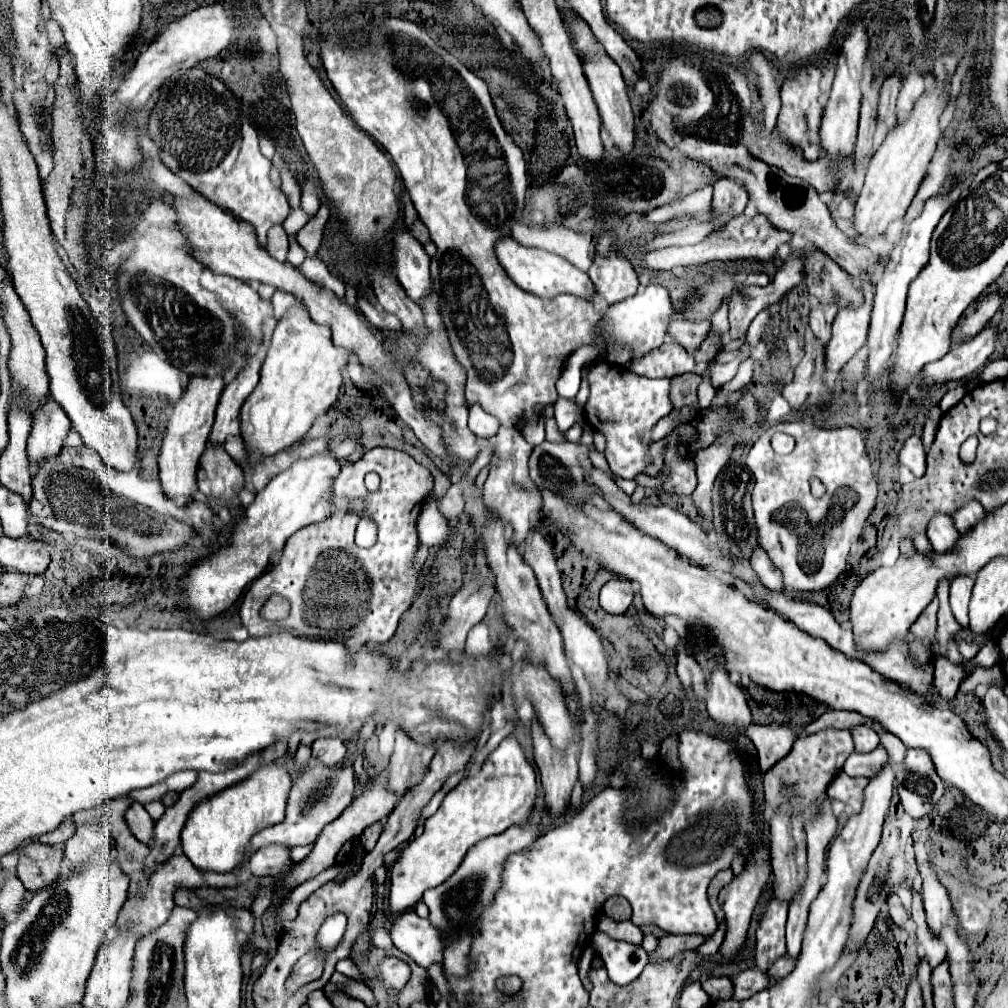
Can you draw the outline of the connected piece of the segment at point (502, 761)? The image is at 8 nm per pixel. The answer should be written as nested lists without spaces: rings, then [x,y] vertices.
[[[508,736],[500,746],[484,760],[476,776],[464,778],[454,790],[450,790],[438,812],[424,820],[424,832],[408,842],[400,858],[390,868],[390,908],[394,914],[412,908],[432,886],[440,886],[450,878],[466,852],[480,840],[502,834],[512,824],[524,824],[534,808],[536,800],[536,772],[528,764],[520,742]]]

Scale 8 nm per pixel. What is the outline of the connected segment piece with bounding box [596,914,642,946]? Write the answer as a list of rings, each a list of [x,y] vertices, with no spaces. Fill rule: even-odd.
[[[600,914],[596,927],[614,940],[624,940],[624,942],[630,942],[636,946],[642,944],[642,930],[636,924],[632,924],[630,920],[615,922],[604,914]]]

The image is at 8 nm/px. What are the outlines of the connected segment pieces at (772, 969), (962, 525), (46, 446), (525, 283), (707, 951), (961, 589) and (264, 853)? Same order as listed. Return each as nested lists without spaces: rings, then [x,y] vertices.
[[[784,954],[776,962],[772,962],[772,966],[768,966],[768,970],[766,970],[766,976],[770,980],[770,986],[774,986],[778,980],[786,978],[794,970],[796,962],[798,962],[798,958],[792,958],[788,954]]]
[[[976,500],[964,502],[964,506],[960,510],[956,510],[956,514],[952,514],[954,526],[960,534],[966,534],[968,526],[974,526],[980,518],[984,518],[984,508]]]
[[[48,398],[46,404],[34,414],[34,424],[26,448],[32,474],[40,470],[42,462],[52,460],[60,454],[62,440],[68,434],[70,426],[72,426],[70,418],[54,402],[54,398]]]
[[[504,236],[502,240],[496,242],[496,258],[500,262],[500,266],[506,270],[506,274],[522,288],[528,290],[532,294],[538,294],[542,298],[552,298],[556,294],[568,292],[568,294],[576,294],[582,298],[588,298],[594,294],[592,282],[588,278],[586,272],[578,270],[574,264],[570,264],[566,258],[542,250],[542,248],[526,248],[522,244],[518,244],[514,238]]]
[[[722,922],[720,926],[718,926],[718,930],[696,950],[700,956],[704,958],[708,958],[708,956],[714,956],[716,952],[718,952],[718,948],[720,948],[720,944],[722,944],[722,940],[724,940],[724,934],[726,934],[726,922]]]
[[[954,578],[954,582],[950,582],[950,608],[962,628],[968,628],[968,600],[972,594],[972,586],[972,578]]]
[[[264,846],[258,852],[254,852],[248,860],[248,870],[254,876],[270,876],[270,874],[280,874],[282,868],[290,864],[288,848],[286,846]]]

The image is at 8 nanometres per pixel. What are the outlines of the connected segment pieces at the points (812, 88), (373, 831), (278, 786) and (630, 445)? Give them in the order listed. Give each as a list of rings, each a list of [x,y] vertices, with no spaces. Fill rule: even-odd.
[[[816,64],[802,66],[794,72],[796,76],[790,76],[782,84],[782,110],[778,116],[778,126],[776,130],[784,140],[790,144],[802,148],[806,160],[818,160],[824,154],[824,146],[820,146],[820,122],[824,114],[824,106],[818,102],[822,90],[820,90],[820,80],[822,72]]]
[[[376,822],[376,824],[368,826],[368,828],[364,830],[364,834],[362,834],[362,836],[366,838],[366,842],[364,842],[364,846],[366,846],[366,852],[372,851],[376,846],[378,836],[380,836],[380,822]]]
[[[282,760],[260,766],[246,780],[224,788],[204,800],[200,800],[194,810],[190,810],[186,824],[182,828],[182,848],[188,860],[198,870],[212,872],[232,872],[240,862],[250,838],[268,826],[284,820],[286,798],[290,792],[290,774]]]
[[[606,361],[592,363],[586,378],[590,384],[590,398],[584,406],[584,414],[588,416],[588,424],[606,436],[606,460],[610,470],[620,478],[634,478],[650,462],[650,446],[640,440],[640,432],[650,430],[660,418],[672,412],[668,398],[670,378],[644,378]]]

